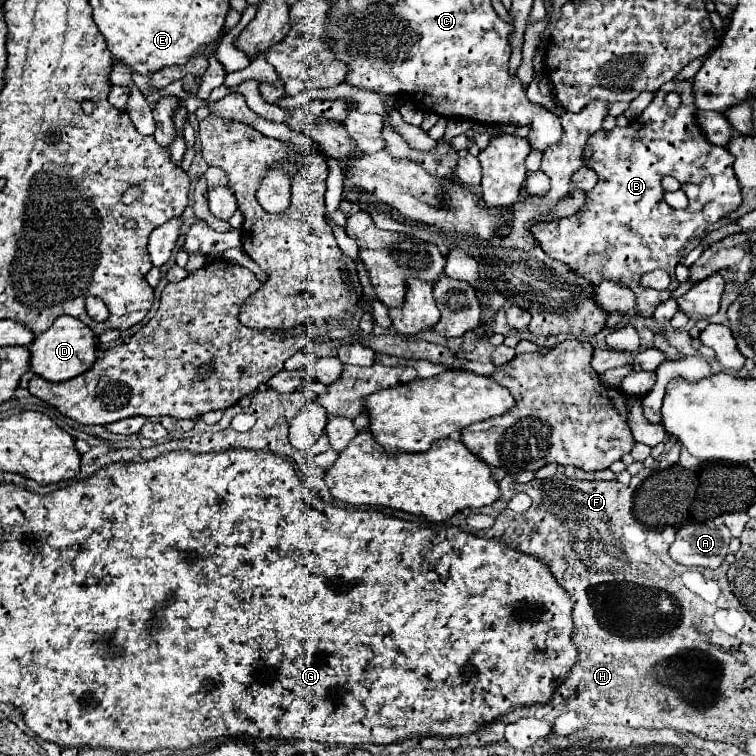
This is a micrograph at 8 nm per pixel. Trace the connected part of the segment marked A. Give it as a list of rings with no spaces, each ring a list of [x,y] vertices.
[[[715,519],[683,525],[669,547],[669,555],[685,567],[717,569],[729,553],[729,539],[729,529]]]

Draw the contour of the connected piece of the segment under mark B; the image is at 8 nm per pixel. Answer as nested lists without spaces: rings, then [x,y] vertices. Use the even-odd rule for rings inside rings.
[[[691,81],[665,83],[657,93],[653,103],[631,121],[627,127],[618,127],[610,131],[599,130],[589,137],[583,159],[589,169],[597,173],[597,185],[587,193],[585,205],[571,217],[549,221],[549,223],[537,223],[531,227],[533,237],[537,239],[539,247],[555,261],[565,263],[571,271],[585,277],[591,285],[599,285],[601,281],[613,281],[619,285],[629,287],[635,293],[637,305],[635,313],[641,317],[651,317],[655,307],[671,297],[671,293],[677,287],[675,279],[675,265],[681,261],[681,249],[691,239],[701,239],[705,235],[705,229],[713,223],[717,223],[721,217],[733,213],[741,205],[741,187],[733,173],[733,155],[725,147],[715,147],[701,137],[701,129],[697,129],[697,121],[693,121],[693,91]],[[667,93],[679,93],[681,105],[679,109],[669,109],[665,105]],[[665,175],[675,177],[681,183],[681,189],[687,193],[689,205],[683,211],[677,211],[669,207],[663,199],[663,187],[661,179]],[[653,269],[663,269],[671,277],[671,285],[665,291],[649,289],[641,285],[641,277]]]

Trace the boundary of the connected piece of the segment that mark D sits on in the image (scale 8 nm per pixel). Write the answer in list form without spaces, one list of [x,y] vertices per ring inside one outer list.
[[[61,315],[57,319],[57,323],[53,323],[51,329],[37,335],[33,345],[29,345],[31,371],[47,381],[53,381],[53,383],[73,379],[81,373],[85,373],[87,369],[91,369],[91,365],[97,361],[95,347],[97,347],[95,333],[85,323],[81,323],[79,319],[75,319],[71,315]]]

